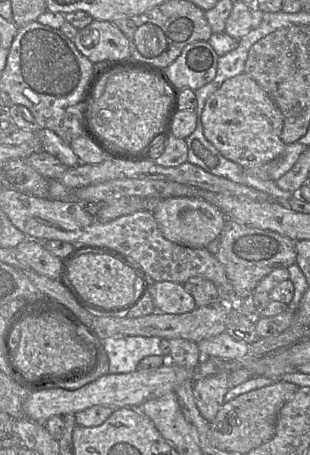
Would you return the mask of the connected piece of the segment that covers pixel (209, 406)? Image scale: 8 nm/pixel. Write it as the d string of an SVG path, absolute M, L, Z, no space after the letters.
M220 372L198 379L193 385L193 394L201 415L211 422L225 402L229 372Z

